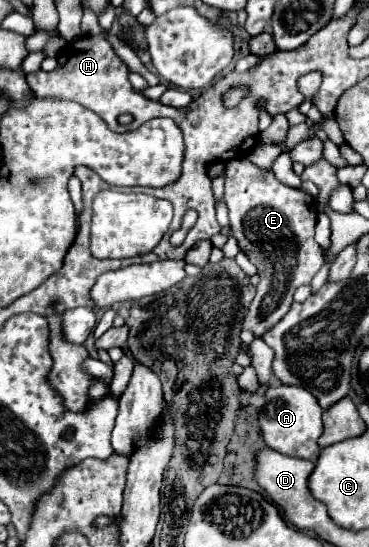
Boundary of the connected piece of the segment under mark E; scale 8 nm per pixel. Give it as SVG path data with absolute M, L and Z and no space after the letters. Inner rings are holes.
M243 156L227 162L225 204L229 208L231 234L237 238L239 248L259 268L261 276L257 294L247 310L247 316L241 320L241 330L261 336L287 314L295 290L301 284L309 284L325 262L323 250L313 238L317 202L307 192L277 182L271 170L261 170Z

